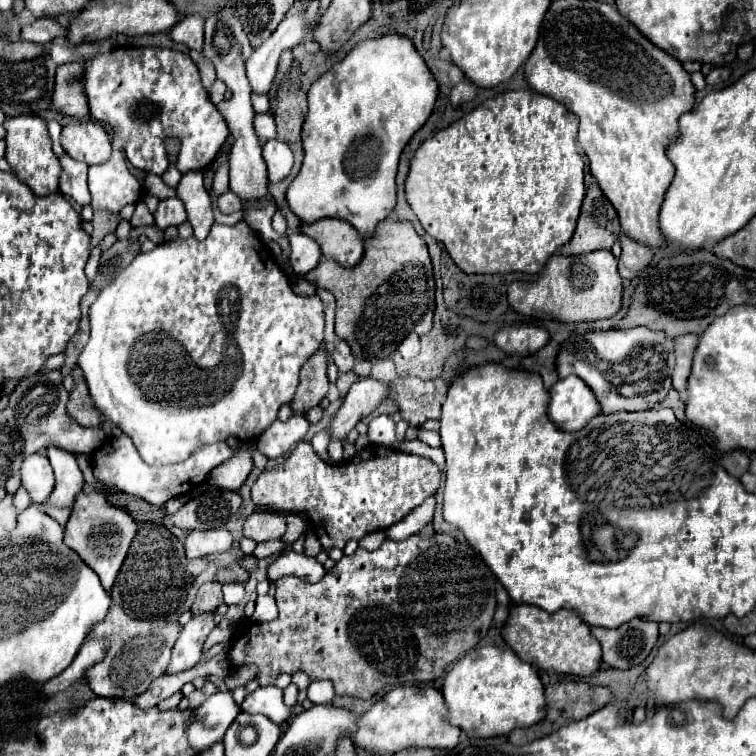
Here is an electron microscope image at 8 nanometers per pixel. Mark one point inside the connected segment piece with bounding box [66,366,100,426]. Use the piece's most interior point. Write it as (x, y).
(80, 408)

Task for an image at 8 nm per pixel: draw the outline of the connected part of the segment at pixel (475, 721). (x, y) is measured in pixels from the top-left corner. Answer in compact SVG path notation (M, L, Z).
M478 646L472 654L464 654L446 672L442 696L448 708L448 724L462 728L470 738L506 736L516 726L528 728L546 716L544 686L538 670L522 662L510 648Z

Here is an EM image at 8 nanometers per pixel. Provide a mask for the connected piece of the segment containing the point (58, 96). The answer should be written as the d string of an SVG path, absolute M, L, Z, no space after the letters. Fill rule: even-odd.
M72 62L72 64L62 64L56 70L56 84L52 92L52 106L58 110L62 116L70 118L86 118L88 116L88 102L84 92L80 90L80 76L82 76L82 62Z

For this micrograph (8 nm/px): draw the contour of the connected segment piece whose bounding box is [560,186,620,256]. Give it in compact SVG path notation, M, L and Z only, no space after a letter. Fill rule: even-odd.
M590 186L582 202L576 232L570 238L570 242L562 246L560 252L574 256L602 248L610 250L618 240L618 230L620 222L614 206L598 186Z

